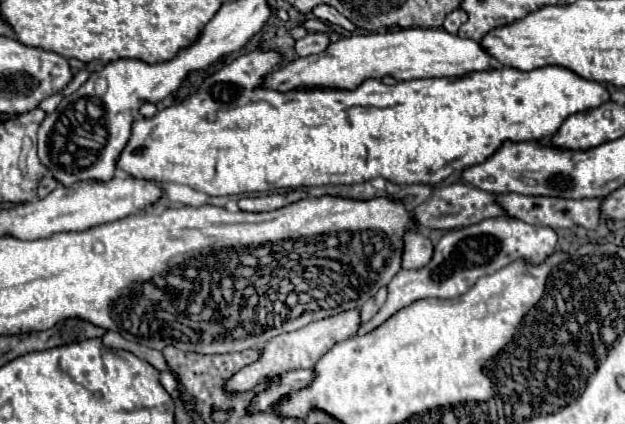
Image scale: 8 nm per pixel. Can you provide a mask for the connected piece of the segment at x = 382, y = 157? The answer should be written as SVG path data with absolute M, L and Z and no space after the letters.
M255 49L251 53L245 53L241 57L237 57L233 63L225 65L221 71L209 75L203 85L199 87L197 93L189 95L187 99L179 101L177 105L165 107L159 113L155 113L153 117L141 117L133 123L131 129L131 139L127 141L125 149L121 151L119 159L117 159L117 169L125 171L131 177L137 179L151 179L157 183L183 183L193 187L195 191L203 191L207 195L243 195L243 193L259 193L259 191L271 191L271 189L297 189L297 187L315 187L315 185L327 185L327 183L335 183L335 185L349 185L349 183L361 183L361 181L369 181L375 177L383 177L389 179L393 183L407 183L407 185L437 185L443 179L447 179L451 173L461 171L465 167L483 163L487 157L491 157L499 145L503 141L533 141L533 139L545 139L551 137L553 133L557 133L557 129L561 127L561 123L579 111L587 111L593 107L599 107L601 103L609 101L609 93L607 89L597 83L597 81L587 81L583 77L579 77L577 73L565 69L565 67L541 67L541 69L533 69L533 71L519 71L515 67L499 67L493 71L477 71L477 73L469 73L467 77L443 77L443 79L413 79L413 81L399 81L395 85L385 85L379 79L365 79L357 89L335 89L335 87L313 87L313 89L291 89L287 93L279 93L275 89L267 89L263 85L267 73L273 73L281 63L285 61L285 57L275 51L263 51L263 49Z

